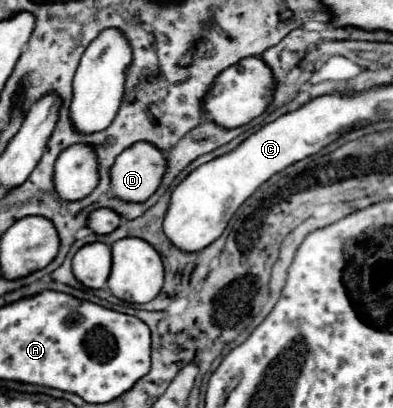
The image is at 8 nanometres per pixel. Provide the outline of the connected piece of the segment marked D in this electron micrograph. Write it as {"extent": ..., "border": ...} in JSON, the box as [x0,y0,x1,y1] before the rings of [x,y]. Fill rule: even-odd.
{"extent":[111,143,167,203],"border":[[[151,143],[127,147],[111,167],[111,193],[127,203],[143,203],[155,193],[167,161]]]}

